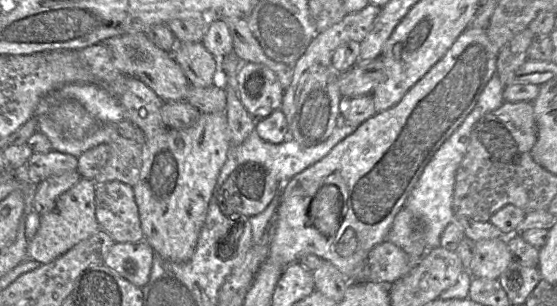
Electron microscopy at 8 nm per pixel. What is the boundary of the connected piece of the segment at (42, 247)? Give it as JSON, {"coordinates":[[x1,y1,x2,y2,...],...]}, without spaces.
{"coordinates":[[81,177,72,188,59,196,53,210,40,215,39,229,28,241,28,259,36,260,41,264,50,263,100,230,95,215,95,190,94,180]]}

